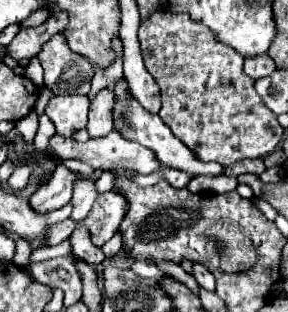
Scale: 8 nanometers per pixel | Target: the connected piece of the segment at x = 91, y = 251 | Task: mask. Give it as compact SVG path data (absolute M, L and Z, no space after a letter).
M79 226L73 234L71 234L71 244L73 244L73 254L77 254L81 260L85 262L93 262L93 264L101 264L107 256L101 252L101 248L97 248L91 238L89 232Z

